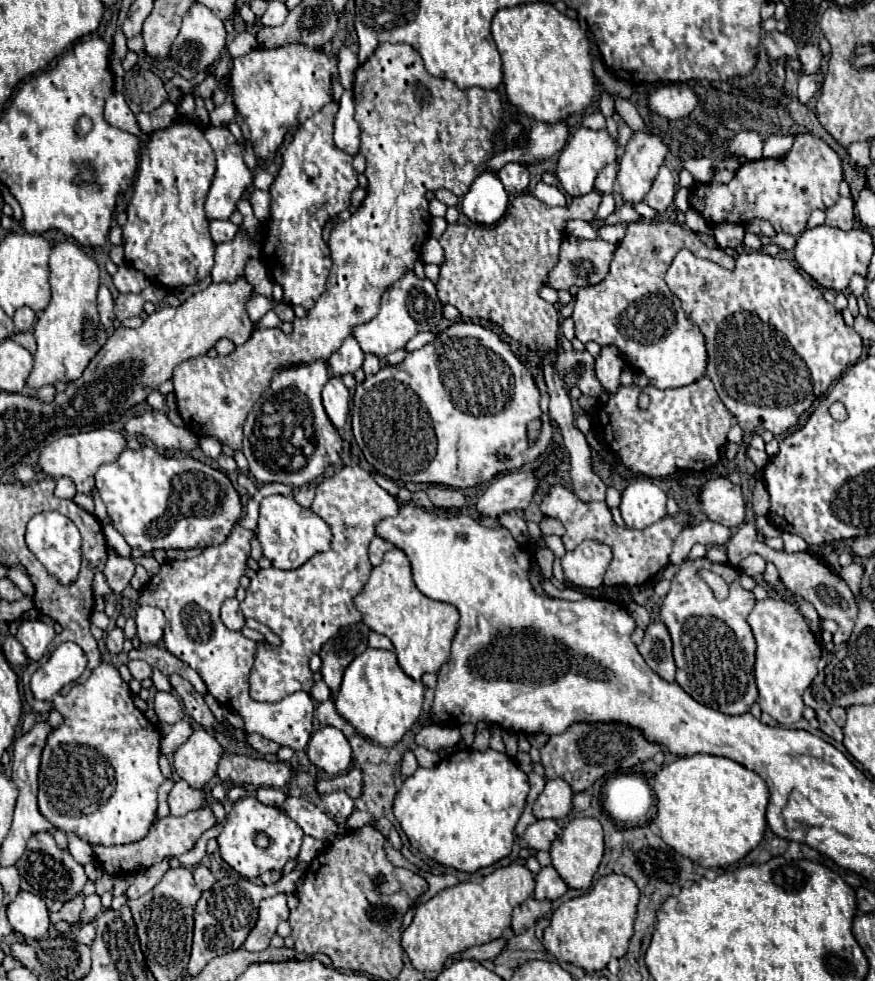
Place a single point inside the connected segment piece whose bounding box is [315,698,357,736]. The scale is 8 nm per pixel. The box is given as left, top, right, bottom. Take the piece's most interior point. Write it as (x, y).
(326, 713)

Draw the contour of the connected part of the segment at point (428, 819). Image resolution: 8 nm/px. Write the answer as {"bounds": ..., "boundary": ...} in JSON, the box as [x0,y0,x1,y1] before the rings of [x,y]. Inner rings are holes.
{"bounds":[393,750,527,872],"boundary":[[[461,750],[447,756],[429,770],[417,768],[417,772],[409,776],[399,790],[393,804],[393,814],[399,820],[403,832],[407,834],[411,846],[415,846],[423,856],[455,870],[475,872],[509,856],[515,842],[513,830],[525,808],[527,792],[527,774],[521,772],[507,754],[497,750]]]}

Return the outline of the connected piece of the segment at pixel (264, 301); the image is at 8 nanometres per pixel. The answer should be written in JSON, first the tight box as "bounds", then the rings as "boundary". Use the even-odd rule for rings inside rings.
{"bounds":[246,294,273,322],"boundary":[[[251,294],[251,298],[246,305],[247,313],[252,322],[258,321],[273,307],[271,299],[261,296],[261,294]]]}

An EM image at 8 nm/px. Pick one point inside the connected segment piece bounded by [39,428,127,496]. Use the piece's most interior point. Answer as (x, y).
(77, 456)

